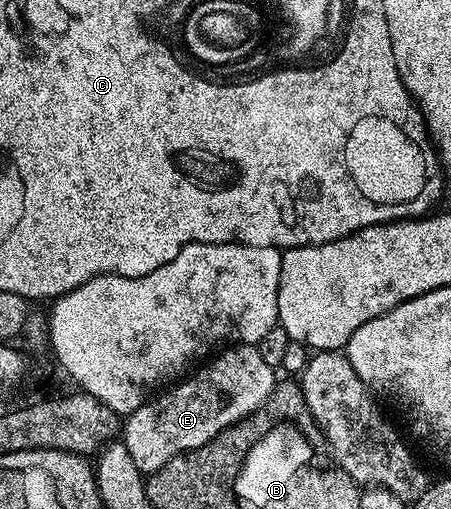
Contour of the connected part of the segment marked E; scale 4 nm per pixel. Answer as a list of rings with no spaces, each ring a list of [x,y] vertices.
[[[257,346],[222,348],[192,375],[157,395],[162,397],[154,396],[124,418],[123,440],[127,452],[135,459],[135,467],[139,467],[141,474],[155,473],[175,459],[175,455],[218,440],[226,429],[254,413],[271,395],[274,384],[275,370],[259,355]]]

